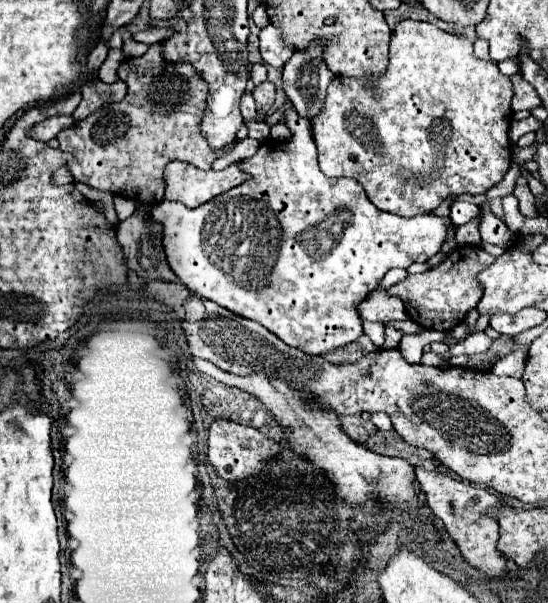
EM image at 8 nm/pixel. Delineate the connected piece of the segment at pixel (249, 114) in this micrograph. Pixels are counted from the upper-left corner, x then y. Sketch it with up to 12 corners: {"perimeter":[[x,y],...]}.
{"perimeter":[[244,94],[240,106],[244,120],[264,118],[258,114],[252,94]]}

